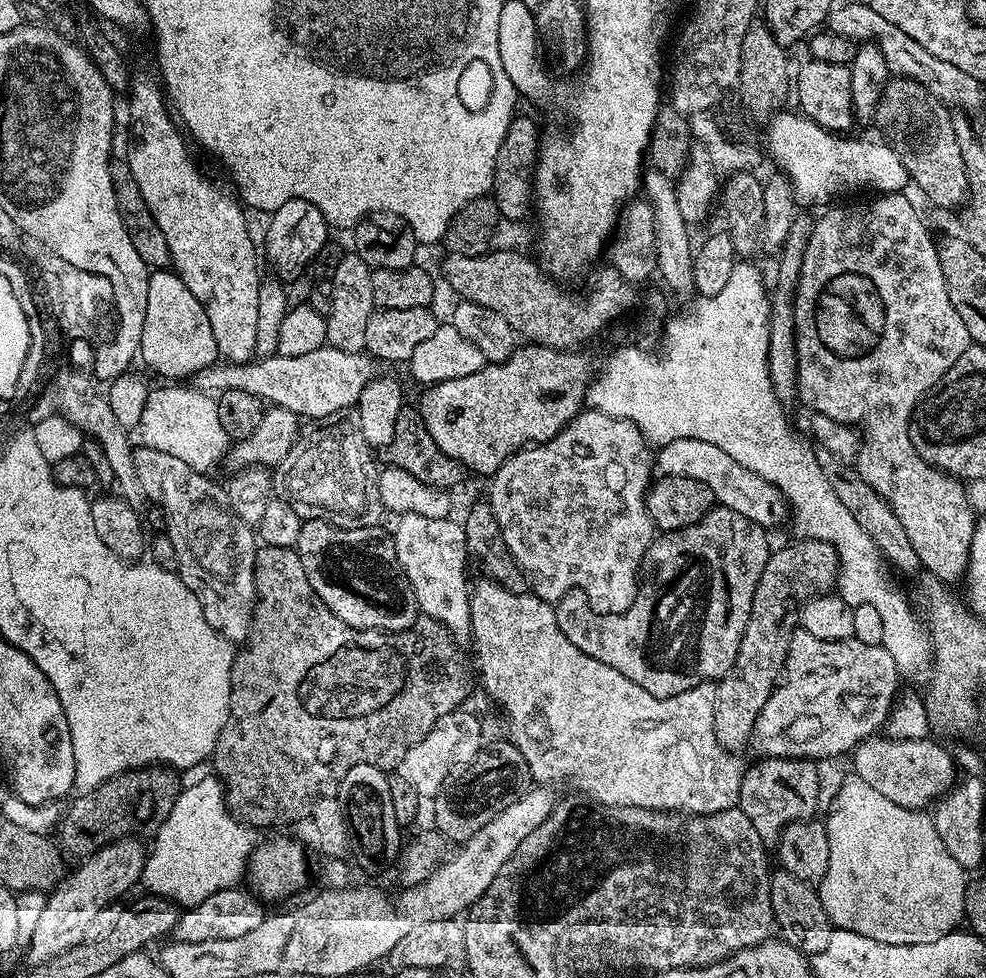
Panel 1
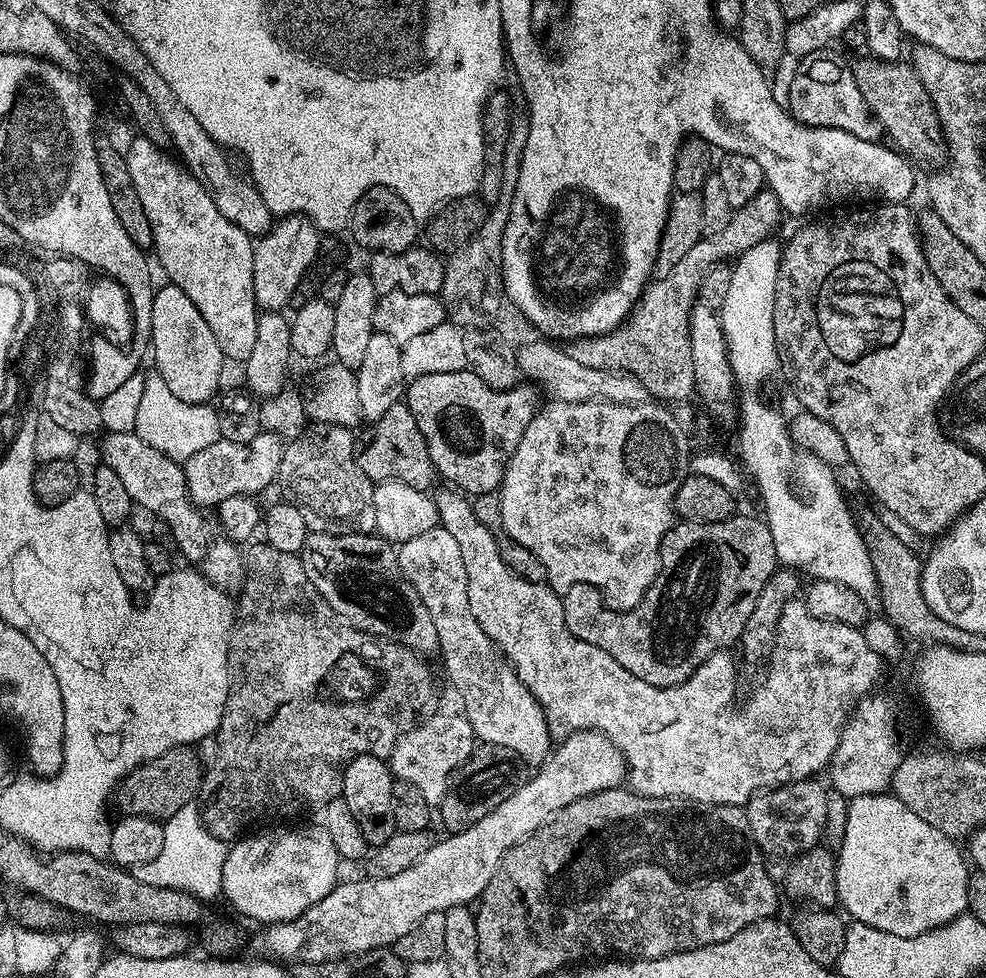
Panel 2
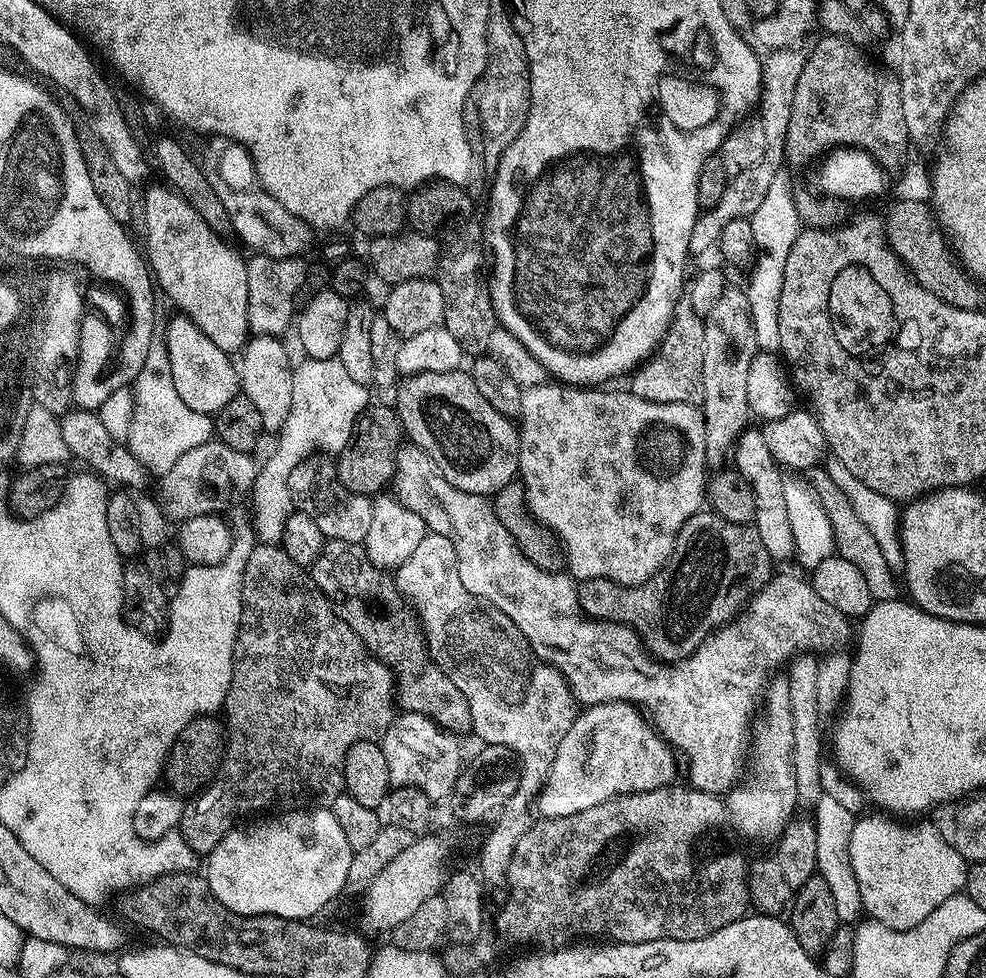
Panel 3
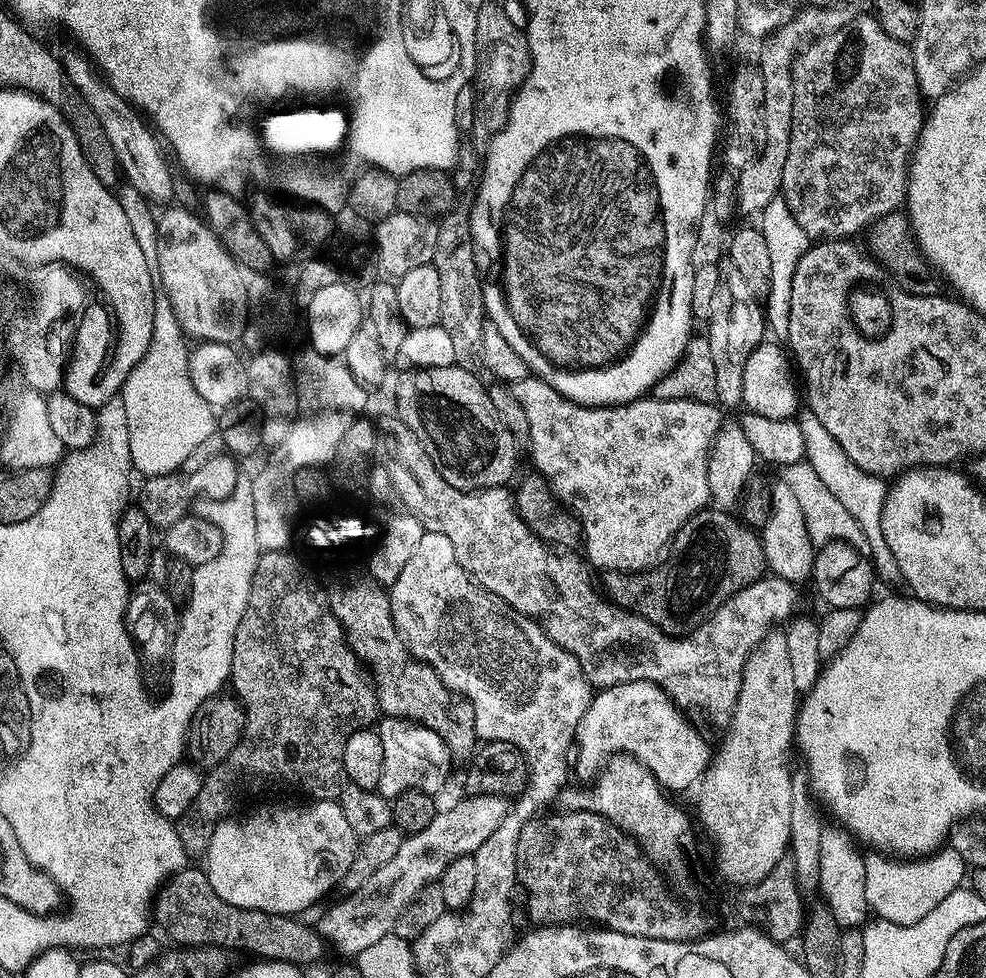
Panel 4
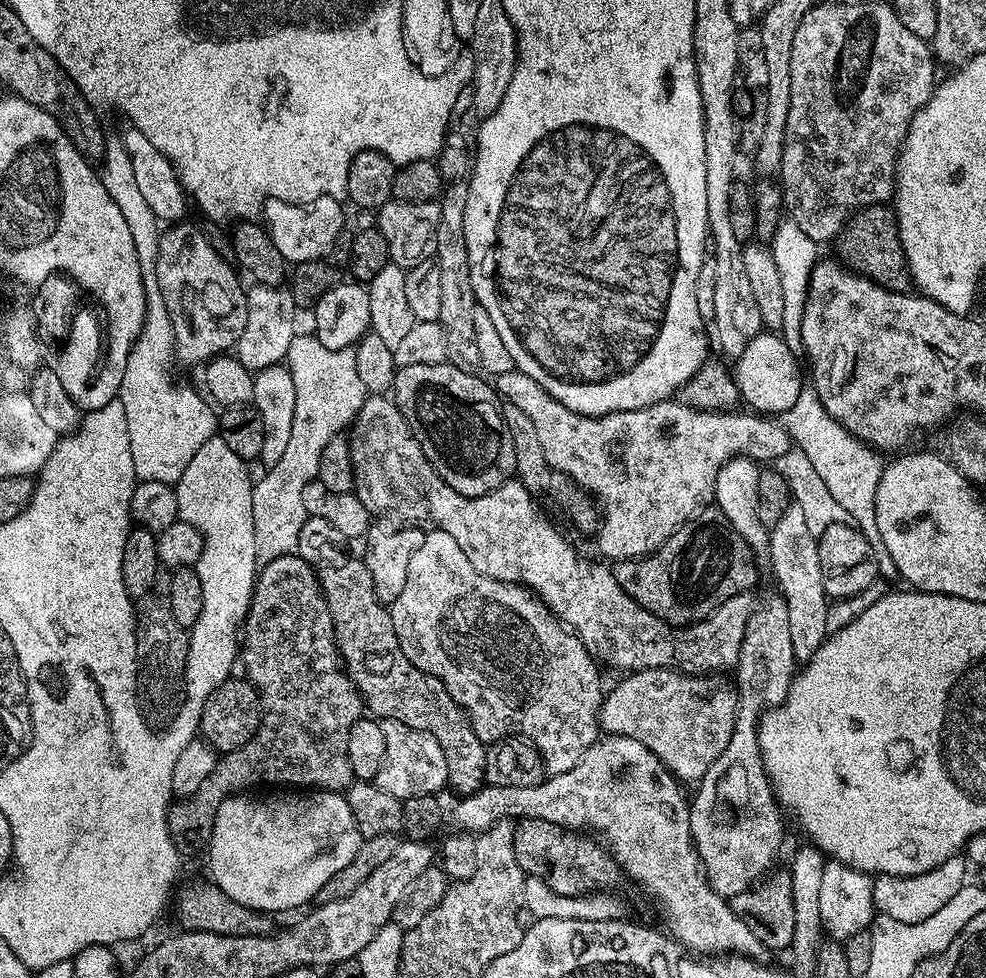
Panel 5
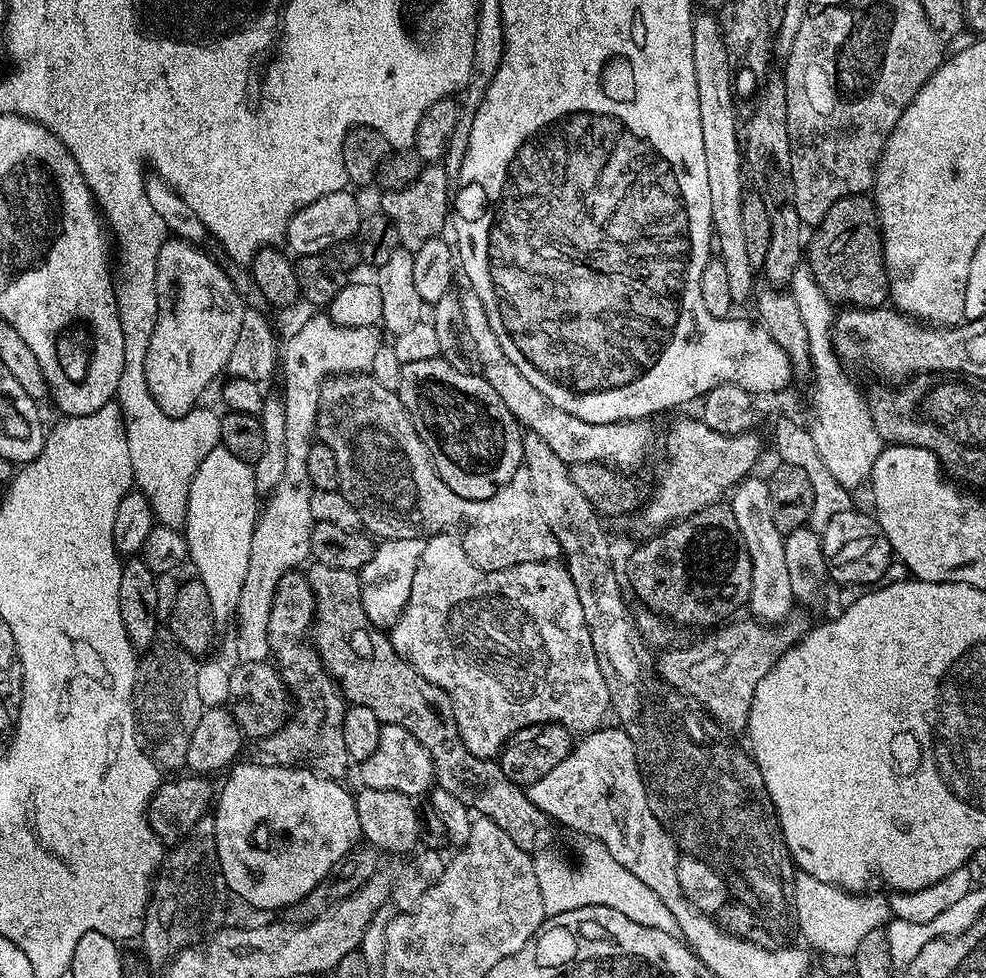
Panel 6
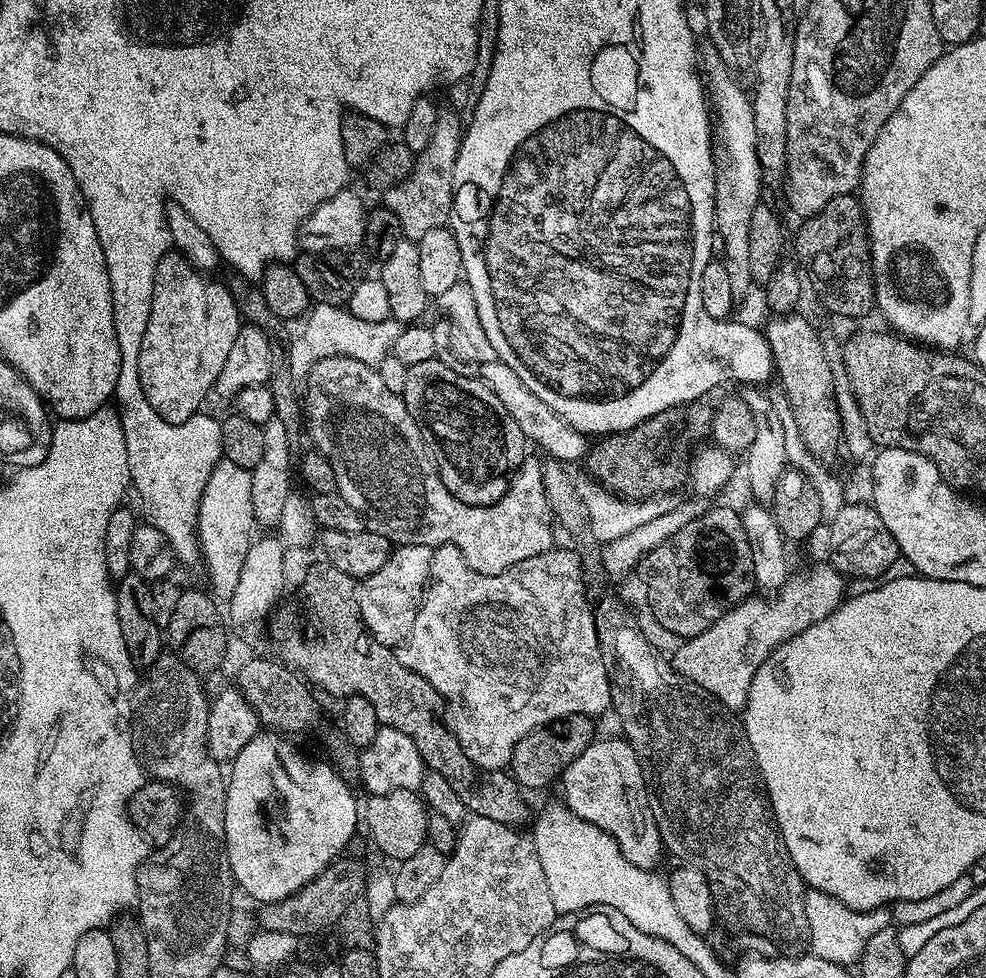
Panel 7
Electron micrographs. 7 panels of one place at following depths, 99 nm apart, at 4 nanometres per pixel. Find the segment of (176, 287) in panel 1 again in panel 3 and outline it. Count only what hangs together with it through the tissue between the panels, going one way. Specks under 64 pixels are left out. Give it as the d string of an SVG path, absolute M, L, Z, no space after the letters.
M176 314L169 322L168 332L163 333L163 338L168 345L170 370L174 378L174 390L178 390L178 398L182 398L182 402L186 402L186 406L190 406L190 410L195 412L220 412L234 394L233 357L219 350L218 346L183 314Z

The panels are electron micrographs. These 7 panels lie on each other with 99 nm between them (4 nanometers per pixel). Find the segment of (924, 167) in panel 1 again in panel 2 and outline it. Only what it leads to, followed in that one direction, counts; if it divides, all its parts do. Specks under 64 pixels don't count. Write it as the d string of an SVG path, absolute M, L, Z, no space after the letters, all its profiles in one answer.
M871 54L863 55L851 61L854 82L858 82L858 90L862 90L862 98L880 124L883 135L889 136L887 139L917 165L939 165L946 156L944 131L940 128L934 102L926 86L922 86L922 78L918 78L911 63L878 60Z

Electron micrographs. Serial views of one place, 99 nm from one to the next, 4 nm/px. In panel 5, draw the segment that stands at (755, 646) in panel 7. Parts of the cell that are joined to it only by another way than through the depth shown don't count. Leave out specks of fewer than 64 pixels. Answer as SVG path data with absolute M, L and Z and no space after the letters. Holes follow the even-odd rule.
M647 668L625 675L623 679L621 684L614 685L609 692L607 689L598 713L599 727L607 735L629 736L642 742L642 746L649 748L677 781L700 781L706 770L716 761L718 754L726 750L726 742L730 742L730 734L736 721L737 693L733 685L719 684L716 681L719 679L705 678L700 674L681 674L670 668ZM672 716L680 723L680 728L684 732L672 732Z

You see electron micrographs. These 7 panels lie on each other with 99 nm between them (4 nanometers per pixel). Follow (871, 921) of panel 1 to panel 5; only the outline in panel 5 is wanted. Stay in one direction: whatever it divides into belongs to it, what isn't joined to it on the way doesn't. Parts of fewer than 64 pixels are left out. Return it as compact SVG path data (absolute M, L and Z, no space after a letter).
M957 854L946 858L942 866L934 870L926 870L924 874L913 876L881 876L877 875L872 881L872 893L876 903L876 911L879 915L894 918L894 922L926 922L930 914L935 914L962 890L969 879L968 868L970 864L963 855Z

